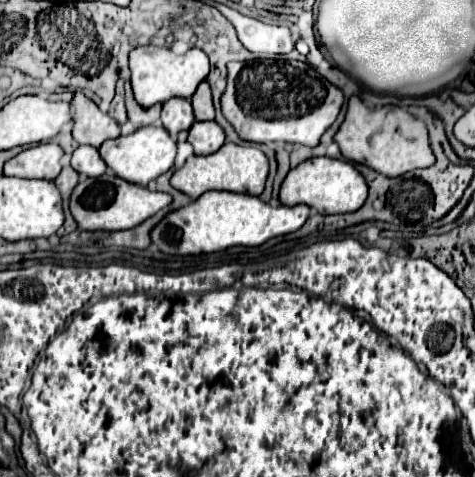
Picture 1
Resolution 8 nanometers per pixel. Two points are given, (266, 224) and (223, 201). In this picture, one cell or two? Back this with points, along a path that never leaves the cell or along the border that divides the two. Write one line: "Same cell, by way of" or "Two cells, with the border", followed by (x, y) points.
Same cell, by way of (257, 220)

